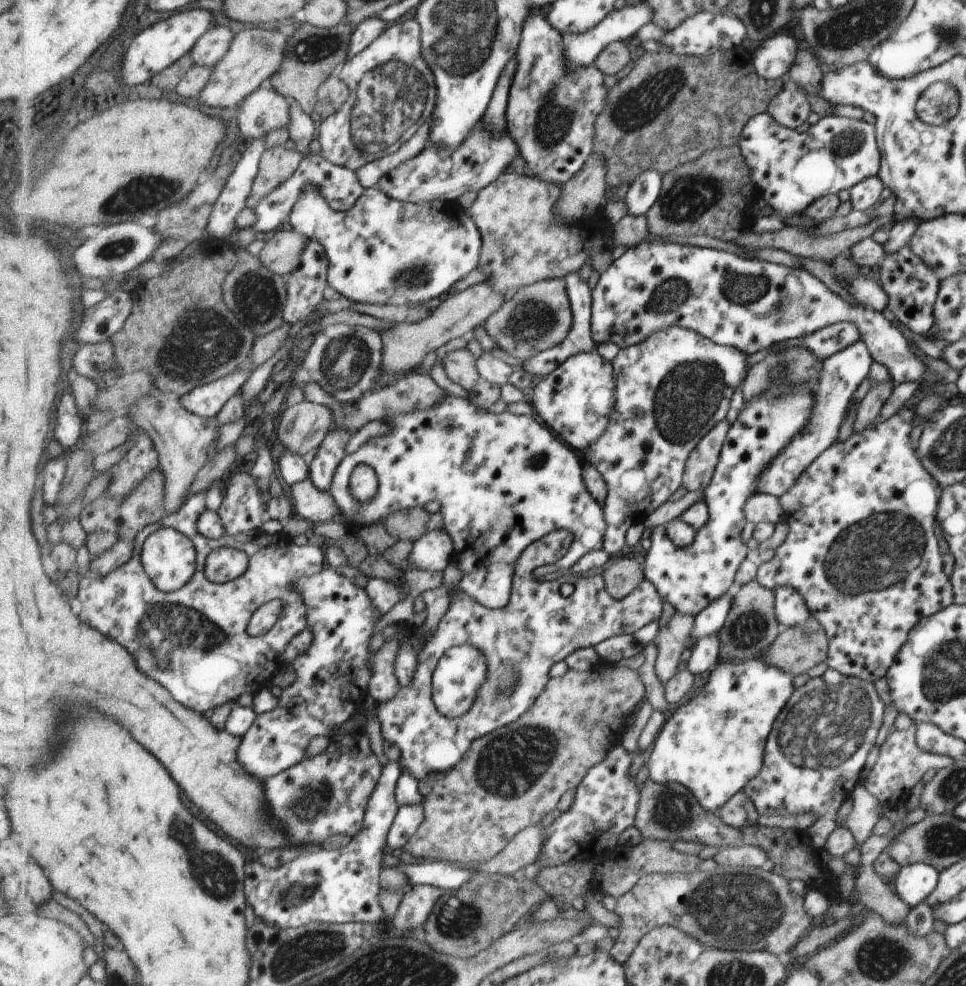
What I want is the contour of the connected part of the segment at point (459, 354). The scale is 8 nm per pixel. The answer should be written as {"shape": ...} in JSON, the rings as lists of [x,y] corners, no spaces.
{"shape":[[[467,347],[447,353],[442,360],[442,366],[446,376],[465,388],[467,392],[473,390],[481,377],[478,371],[478,359]]]}

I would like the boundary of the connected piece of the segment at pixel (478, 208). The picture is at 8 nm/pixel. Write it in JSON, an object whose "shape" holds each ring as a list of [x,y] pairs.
{"shape":[[[503,173],[497,181],[478,192],[477,198],[467,210],[482,231],[482,257],[478,268],[486,275],[483,282],[498,293],[511,295],[539,281],[564,279],[568,275],[579,272],[590,260],[593,270],[596,270],[600,276],[613,264],[611,251],[616,242],[611,234],[603,235],[603,230],[593,230],[593,234],[589,236],[589,232],[580,232],[579,222],[569,225],[558,223],[556,207],[562,198],[562,188],[563,186],[557,183],[544,181],[541,177],[531,174]]]}

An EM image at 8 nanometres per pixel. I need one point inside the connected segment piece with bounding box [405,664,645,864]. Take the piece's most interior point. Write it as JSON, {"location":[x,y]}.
{"location":[511,779]}

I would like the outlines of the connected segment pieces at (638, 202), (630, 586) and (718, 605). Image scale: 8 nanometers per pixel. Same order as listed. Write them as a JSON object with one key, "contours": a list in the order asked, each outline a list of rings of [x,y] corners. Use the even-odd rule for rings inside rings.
{"contours":[[[[649,167],[629,186],[626,198],[627,212],[631,215],[646,215],[662,191],[663,174]]],[[[633,558],[611,560],[602,573],[606,589],[616,599],[629,596],[638,584],[646,578],[644,565]]],[[[732,592],[720,594],[717,598],[714,598],[711,604],[694,616],[691,634],[686,637],[687,647],[691,648],[698,638],[718,631],[728,614],[731,601]]]]}

